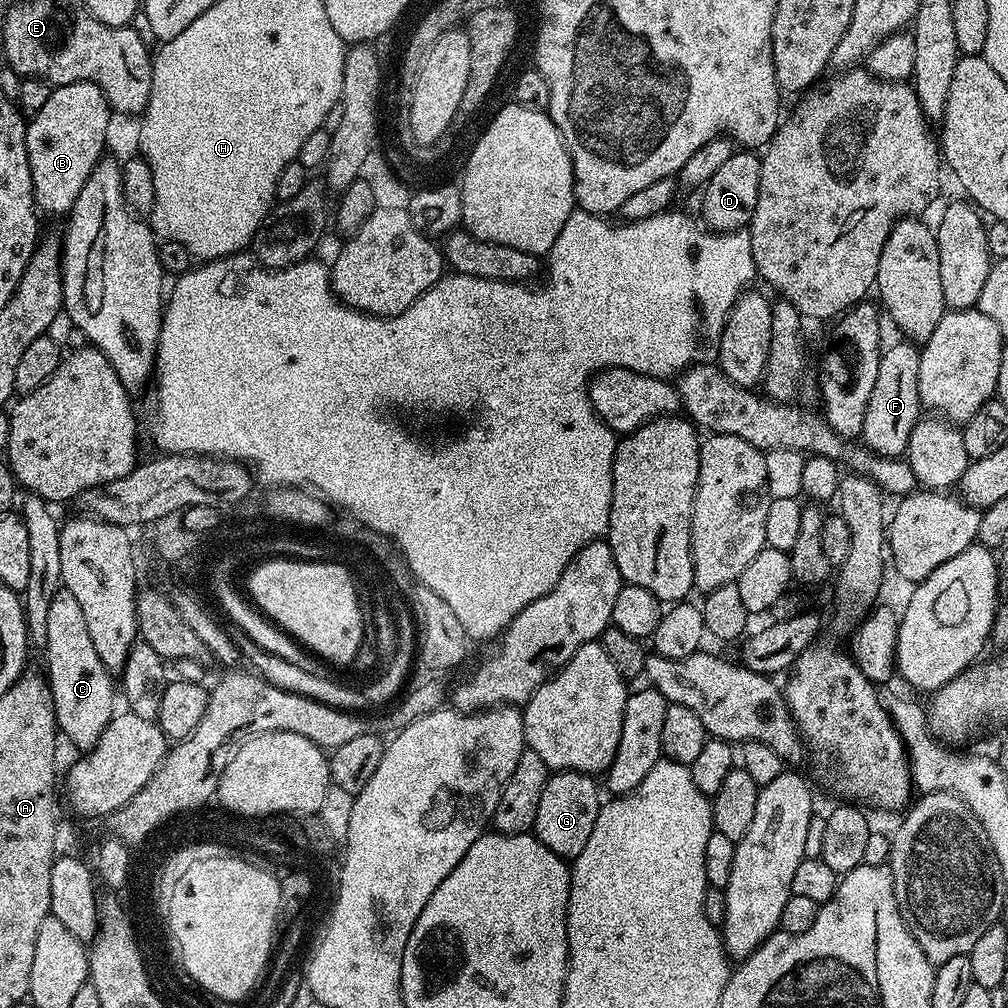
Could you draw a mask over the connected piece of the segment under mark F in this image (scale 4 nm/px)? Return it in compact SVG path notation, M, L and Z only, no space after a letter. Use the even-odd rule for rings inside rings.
M899 342L883 349L878 362L878 379L870 390L870 403L866 406L866 422L862 422L862 444L877 456L900 458L908 451L910 434L922 418L922 405L918 394L918 362L920 348L911 342Z

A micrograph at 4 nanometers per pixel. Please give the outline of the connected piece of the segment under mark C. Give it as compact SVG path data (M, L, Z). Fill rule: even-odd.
M67 590L54 594L54 602L50 602L50 615L46 618L46 642L42 652L48 663L46 679L48 688L52 691L59 731L68 735L70 743L84 748L80 750L91 750L114 715L114 676L106 666L102 666L102 658L98 658L98 650L94 650L94 642L90 642L86 618L82 615L74 594Z

